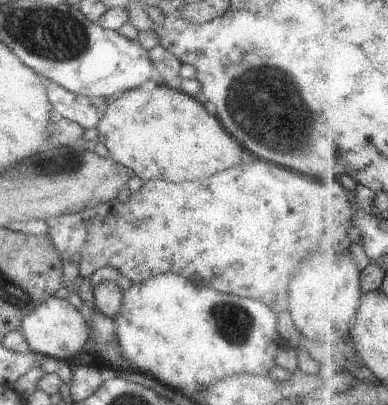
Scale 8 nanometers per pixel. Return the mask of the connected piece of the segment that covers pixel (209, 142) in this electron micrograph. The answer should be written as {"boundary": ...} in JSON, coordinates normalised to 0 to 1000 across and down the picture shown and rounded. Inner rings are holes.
{"boundary":[[[397,202],[314,225],[281,244],[273,272],[240,314],[250,321],[253,346],[273,363],[273,388],[335,417],[343,435],[356,435],[369,447],[423,442],[456,452],[521,444],[562,420],[613,405],[624,380],[613,351],[598,346],[598,336],[570,314],[557,286],[513,240]]]}

